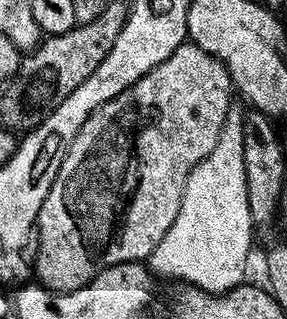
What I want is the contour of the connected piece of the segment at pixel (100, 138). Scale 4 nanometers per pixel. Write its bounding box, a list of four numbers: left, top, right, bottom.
[35,41,234,291]

